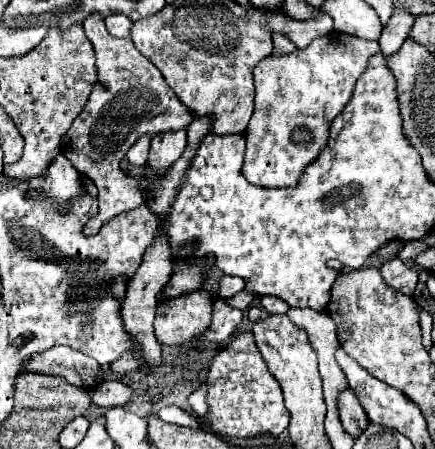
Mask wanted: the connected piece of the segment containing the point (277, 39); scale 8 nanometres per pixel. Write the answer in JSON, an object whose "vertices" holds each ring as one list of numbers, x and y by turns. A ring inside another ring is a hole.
{"vertices":[[275,32,275,36,273,36,273,44,275,44,273,54,283,54,283,52,291,52,291,50,295,50,295,44,293,44,291,40,283,38,283,34,277,34,277,32]]}

